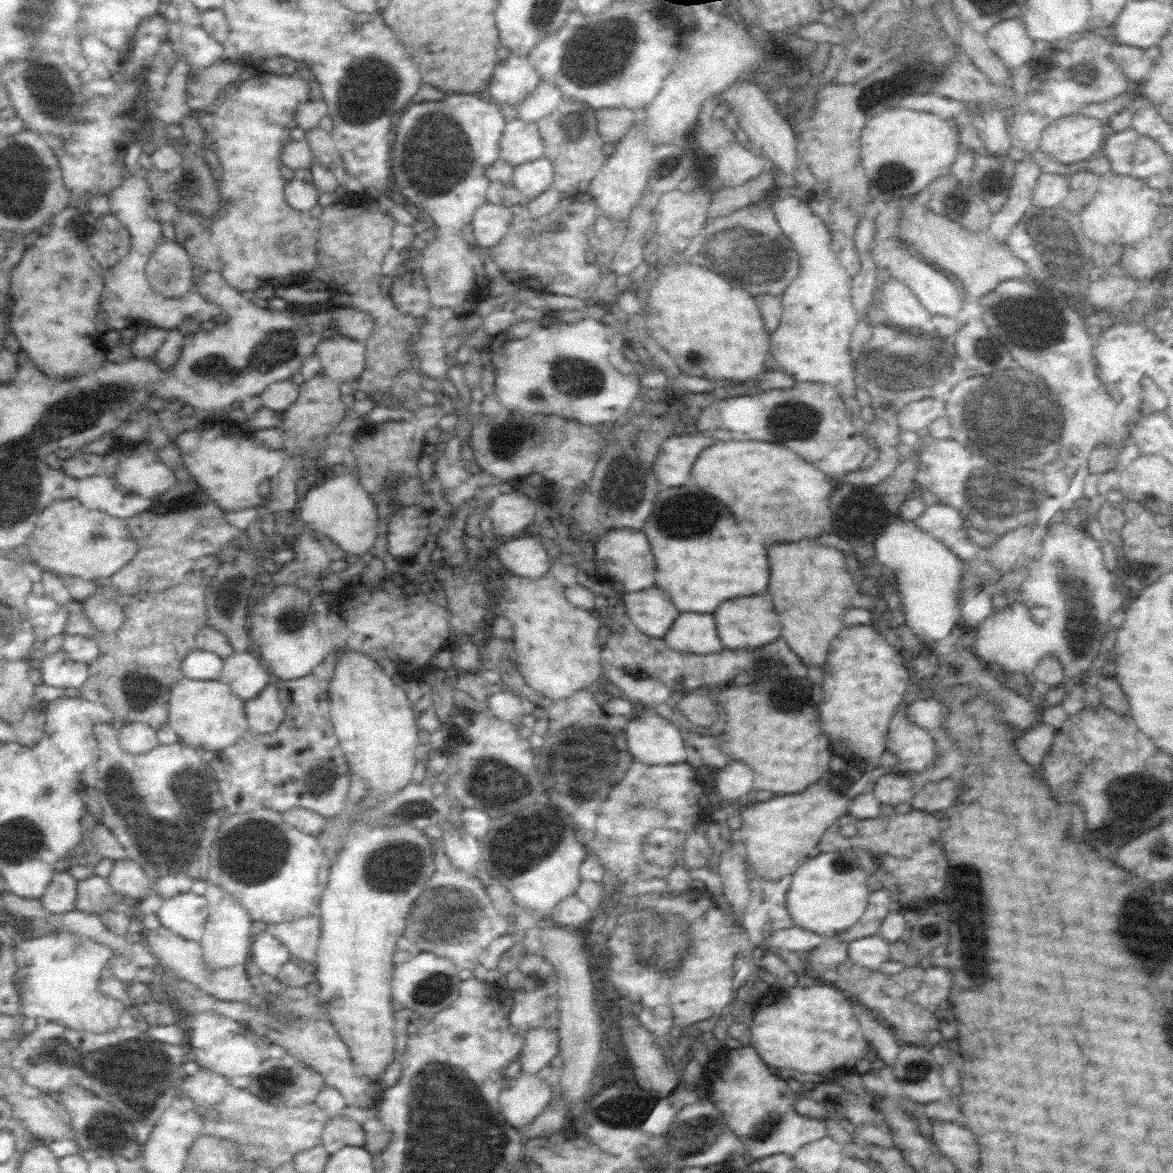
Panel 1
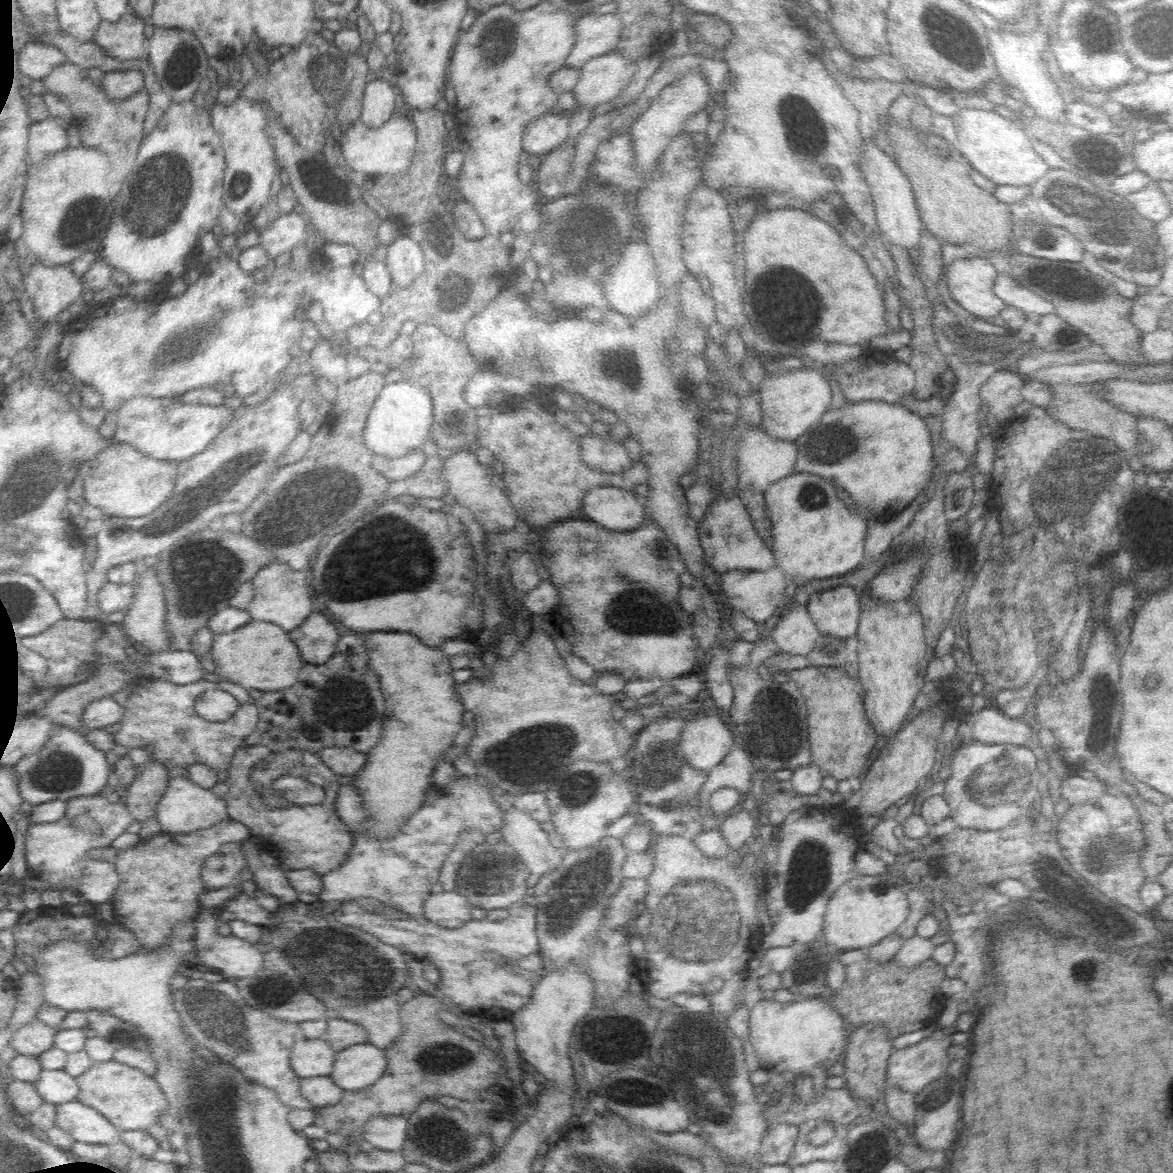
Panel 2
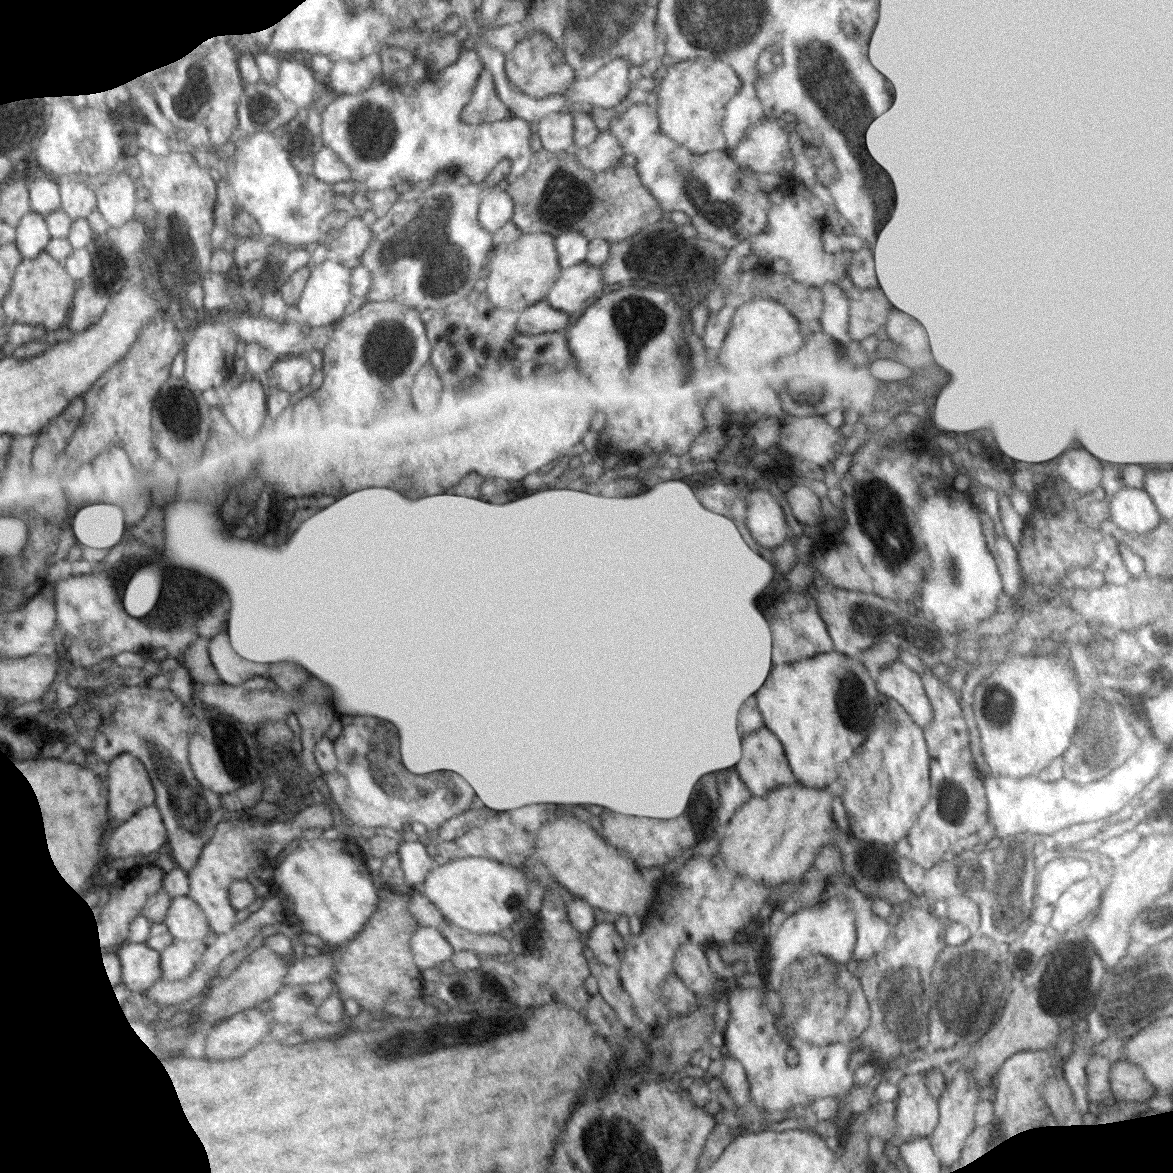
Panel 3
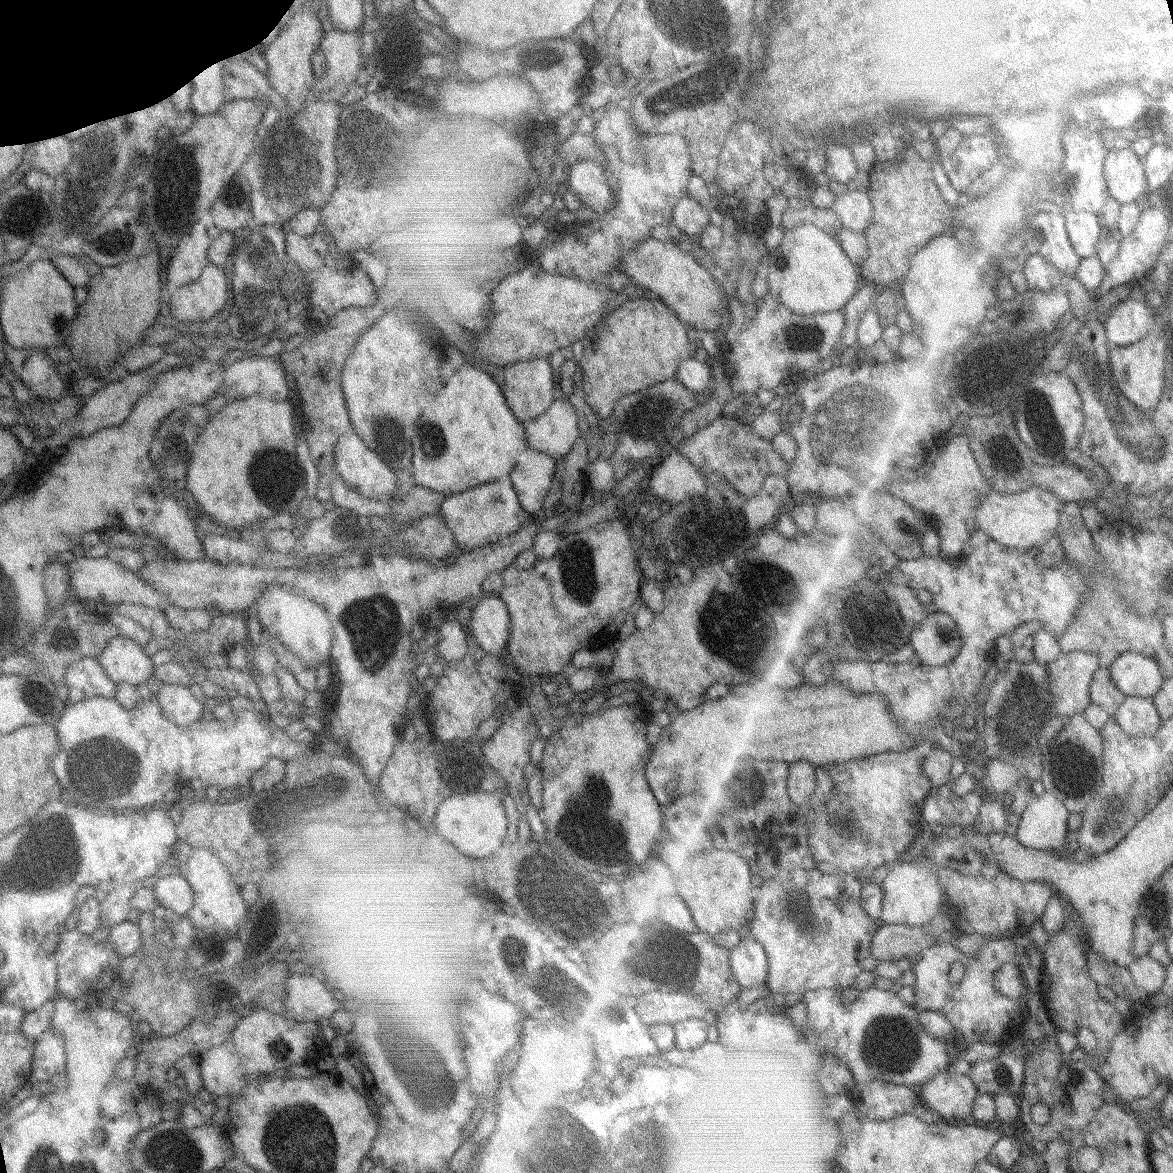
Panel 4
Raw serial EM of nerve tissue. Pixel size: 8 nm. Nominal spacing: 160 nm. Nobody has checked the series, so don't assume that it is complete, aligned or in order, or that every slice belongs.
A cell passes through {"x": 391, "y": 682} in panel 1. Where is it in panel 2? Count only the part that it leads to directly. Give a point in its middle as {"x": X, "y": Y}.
{"x": 423, "y": 713}

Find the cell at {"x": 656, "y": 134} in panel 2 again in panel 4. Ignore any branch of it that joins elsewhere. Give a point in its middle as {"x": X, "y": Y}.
{"x": 100, "y": 579}

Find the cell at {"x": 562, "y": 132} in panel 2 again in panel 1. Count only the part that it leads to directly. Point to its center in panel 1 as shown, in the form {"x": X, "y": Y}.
{"x": 490, "y": 222}

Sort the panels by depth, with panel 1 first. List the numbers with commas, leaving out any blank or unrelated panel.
1, 3, 4, 2

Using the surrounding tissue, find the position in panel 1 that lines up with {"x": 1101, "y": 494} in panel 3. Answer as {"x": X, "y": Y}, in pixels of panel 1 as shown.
{"x": 522, "y": 209}

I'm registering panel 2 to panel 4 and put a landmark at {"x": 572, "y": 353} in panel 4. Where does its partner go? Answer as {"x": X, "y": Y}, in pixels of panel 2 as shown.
{"x": 847, "y": 662}

